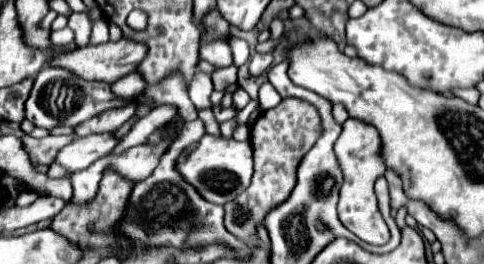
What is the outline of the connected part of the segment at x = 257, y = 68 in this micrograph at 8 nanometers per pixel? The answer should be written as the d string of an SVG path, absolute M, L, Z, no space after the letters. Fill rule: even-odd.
M255 53L253 59L251 59L251 65L249 65L249 71L251 75L261 75L265 73L273 63L273 55L267 53L267 55L261 55L261 53Z

